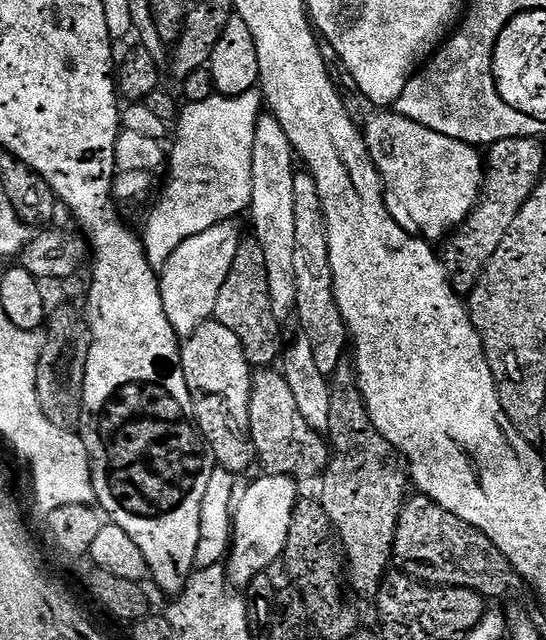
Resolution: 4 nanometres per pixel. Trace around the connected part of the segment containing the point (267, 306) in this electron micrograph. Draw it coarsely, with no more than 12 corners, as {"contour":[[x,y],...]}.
{"contour":[[241,243],[215,320],[248,364],[272,367],[281,322],[270,303],[266,255]]}

